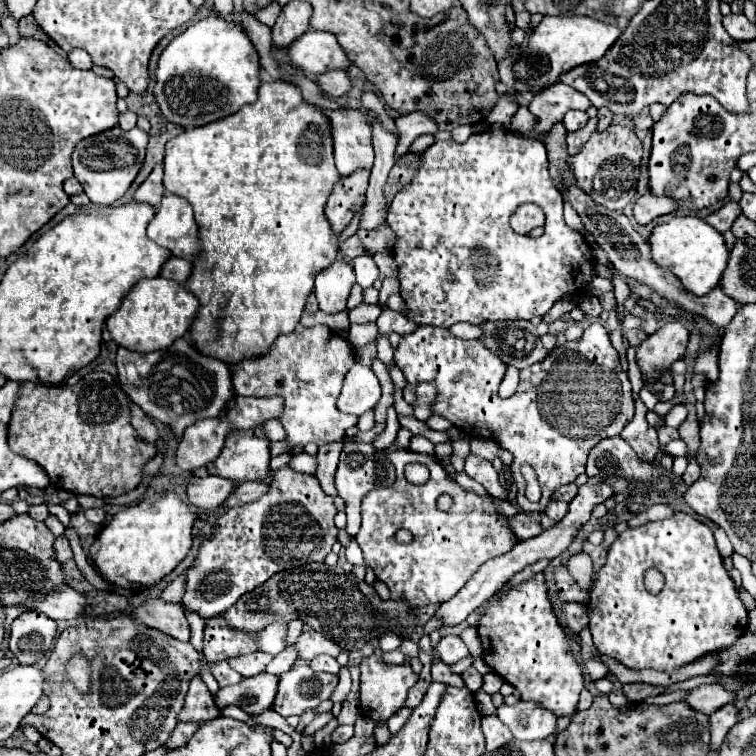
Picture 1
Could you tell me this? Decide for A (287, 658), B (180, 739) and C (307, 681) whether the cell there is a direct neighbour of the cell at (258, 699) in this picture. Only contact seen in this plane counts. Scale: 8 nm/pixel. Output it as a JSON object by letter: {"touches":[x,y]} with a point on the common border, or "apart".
{"A":{"touches":[271,673]},"B":"apart","C":{"touches":[275,692]}}

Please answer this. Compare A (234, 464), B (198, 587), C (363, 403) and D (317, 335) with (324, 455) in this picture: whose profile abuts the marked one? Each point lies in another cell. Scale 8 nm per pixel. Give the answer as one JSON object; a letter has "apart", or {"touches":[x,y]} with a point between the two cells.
{"A":"apart","B":{"touches":[321,487]},"C":"apart","D":{"touches":[330,442]}}

